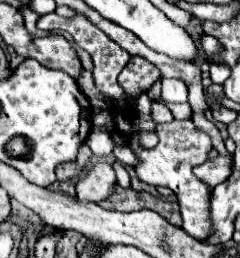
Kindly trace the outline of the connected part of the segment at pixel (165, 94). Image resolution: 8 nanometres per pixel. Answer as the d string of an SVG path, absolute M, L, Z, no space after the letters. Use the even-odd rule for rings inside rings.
M162 79L162 99L172 103L184 103L188 101L188 91L178 79Z

